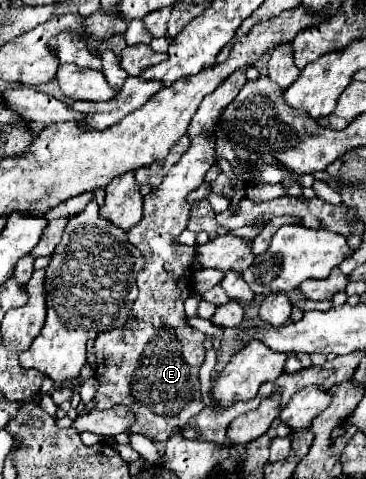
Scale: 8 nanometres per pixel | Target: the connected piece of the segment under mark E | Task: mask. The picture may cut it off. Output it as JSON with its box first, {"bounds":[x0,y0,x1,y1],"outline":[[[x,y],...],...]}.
{"bounds":[95,69,247,441],"outline":[[[246,69],[235,71],[219,85],[219,89],[201,101],[187,129],[193,139],[191,147],[177,161],[177,165],[171,167],[169,175],[153,189],[153,193],[145,197],[141,221],[127,231],[127,239],[145,257],[145,269],[137,275],[139,297],[131,309],[133,323],[129,327],[99,333],[95,339],[95,377],[99,381],[95,395],[97,407],[109,409],[113,405],[127,405],[135,413],[135,425],[131,433],[155,437],[157,441],[167,441],[205,407],[199,393],[199,367],[205,357],[205,335],[187,323],[183,309],[185,299],[189,299],[193,293],[191,265],[195,249],[181,245],[175,239],[189,221],[191,207],[185,201],[187,193],[203,183],[205,173],[215,161],[215,143],[207,135],[215,131],[215,121],[219,121],[223,107],[235,99],[239,89],[247,82]]]}

